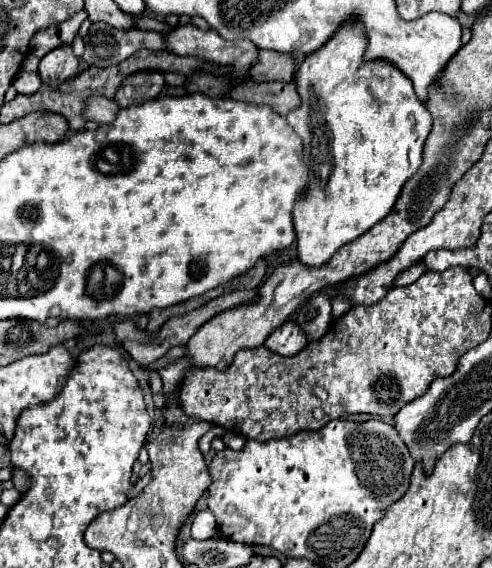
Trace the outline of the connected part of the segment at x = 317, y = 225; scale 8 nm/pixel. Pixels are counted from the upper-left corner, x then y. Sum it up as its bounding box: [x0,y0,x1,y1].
[286,18,432,266]

